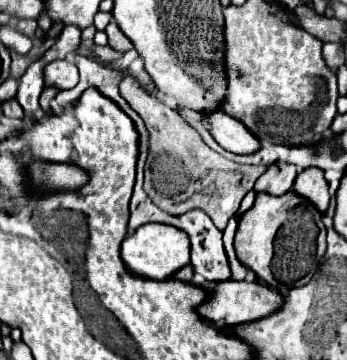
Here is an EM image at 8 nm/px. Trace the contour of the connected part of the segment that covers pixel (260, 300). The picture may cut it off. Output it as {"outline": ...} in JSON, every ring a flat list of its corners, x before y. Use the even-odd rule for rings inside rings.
{"outline":[[221,281,213,287,207,303,203,303,199,307,201,317,209,319,211,323,219,325,219,327,235,327,241,323,251,323,251,321,259,321,265,319,269,315,273,315,275,311,279,311,285,305,285,297,281,293,277,293,275,289,269,289,263,283,257,281]]}

